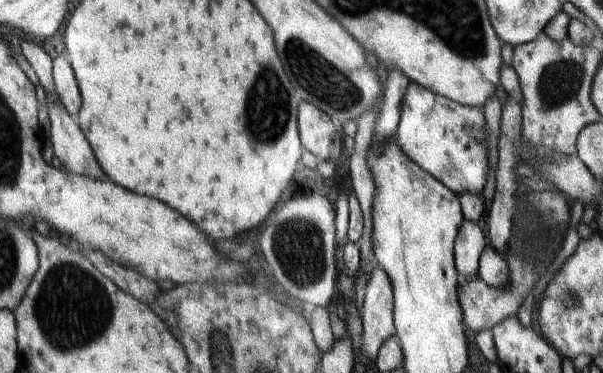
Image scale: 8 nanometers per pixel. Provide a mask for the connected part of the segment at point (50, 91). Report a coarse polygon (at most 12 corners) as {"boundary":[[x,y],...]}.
{"boundary":[[32,38],[21,39],[22,55],[47,98],[58,101],[53,60]]}

